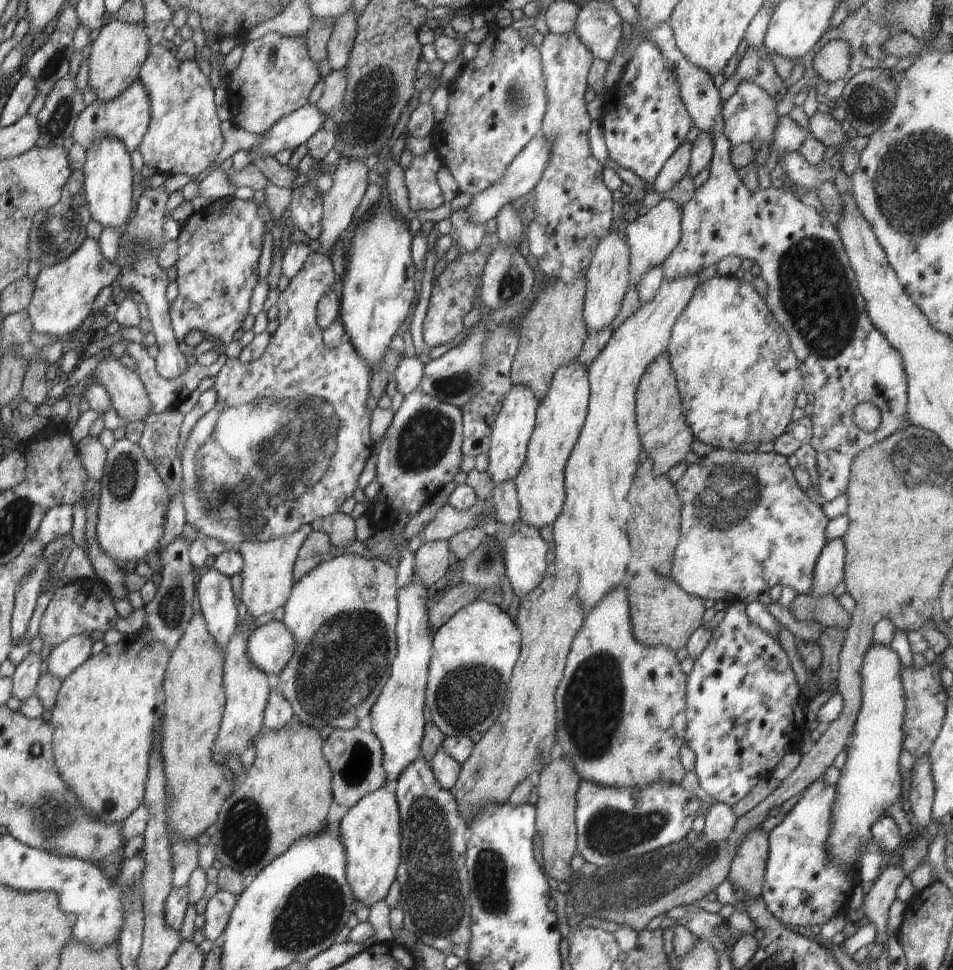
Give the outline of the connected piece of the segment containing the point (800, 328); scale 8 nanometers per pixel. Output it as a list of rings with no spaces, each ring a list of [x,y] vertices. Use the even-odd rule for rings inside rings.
[[[662,22],[644,34],[661,50],[662,56],[674,70],[680,98],[686,106],[693,126],[699,132],[712,134],[714,140],[714,154],[712,155],[708,180],[697,188],[691,200],[682,204],[681,238],[678,246],[661,264],[663,278],[680,278],[686,274],[699,274],[704,268],[714,266],[723,258],[729,256],[750,258],[761,269],[761,276],[768,286],[768,296],[765,303],[778,324],[786,330],[790,346],[803,378],[803,388],[806,393],[814,396],[812,402],[811,445],[816,451],[819,482],[816,489],[826,501],[834,500],[847,492],[850,471],[854,458],[862,452],[882,442],[894,431],[904,427],[907,420],[906,406],[908,404],[908,381],[902,356],[894,350],[894,346],[884,338],[884,335],[872,324],[866,314],[866,303],[860,294],[858,283],[851,269],[848,255],[842,240],[838,236],[838,229],[821,214],[815,207],[802,202],[799,196],[784,187],[769,187],[751,193],[737,175],[737,170],[731,163],[731,142],[724,136],[724,120],[722,120],[722,100],[719,89],[714,86],[712,77],[698,68],[686,58],[676,44],[675,34],[670,23]],[[858,404],[874,404],[880,410],[880,426],[874,432],[867,433],[854,424],[854,408]]]

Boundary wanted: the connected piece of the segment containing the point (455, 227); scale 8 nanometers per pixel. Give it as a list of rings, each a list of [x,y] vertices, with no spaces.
[[[465,208],[451,212],[452,240],[456,242],[458,250],[462,252],[476,252],[478,246],[486,240],[486,228],[482,224],[476,224],[470,220]]]

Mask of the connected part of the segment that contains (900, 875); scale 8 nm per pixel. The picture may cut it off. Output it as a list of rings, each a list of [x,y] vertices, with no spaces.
[[[890,865],[882,870],[870,892],[865,893],[861,906],[864,921],[872,922],[877,932],[887,930],[888,910],[896,900],[896,888],[906,877],[899,865]]]

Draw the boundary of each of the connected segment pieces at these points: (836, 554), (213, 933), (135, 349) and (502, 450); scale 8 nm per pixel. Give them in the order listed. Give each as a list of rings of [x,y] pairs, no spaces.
[[[842,539],[827,540],[814,569],[812,596],[832,594],[844,580],[846,549]]]
[[[218,890],[207,903],[203,926],[205,938],[217,944],[226,930],[230,914],[238,902],[238,896],[232,892]]]
[[[129,342],[128,348],[132,348],[132,350],[128,350],[128,354],[134,358],[134,364],[136,364],[137,371],[136,373],[140,377],[142,384],[145,386],[150,404],[152,404],[152,408],[150,408],[150,415],[160,414],[162,412],[166,412],[168,409],[176,409],[180,404],[182,404],[182,402],[184,402],[184,400],[186,400],[186,398],[188,398],[188,396],[190,396],[190,394],[192,394],[192,392],[194,392],[194,390],[198,388],[198,384],[200,384],[206,376],[215,378],[229,358],[225,354],[219,355],[216,362],[211,364],[209,367],[205,367],[199,363],[191,364],[186,368],[186,370],[184,370],[184,374],[180,374],[178,378],[166,380],[158,374],[155,360],[148,355],[147,348],[145,348],[144,345],[140,346],[138,342]]]
[[[513,384],[506,398],[500,402],[487,452],[489,460],[487,472],[495,485],[506,482],[506,480],[514,481],[518,470],[522,468],[526,460],[527,444],[534,430],[538,406],[539,401],[534,396],[534,392],[522,384]]]

